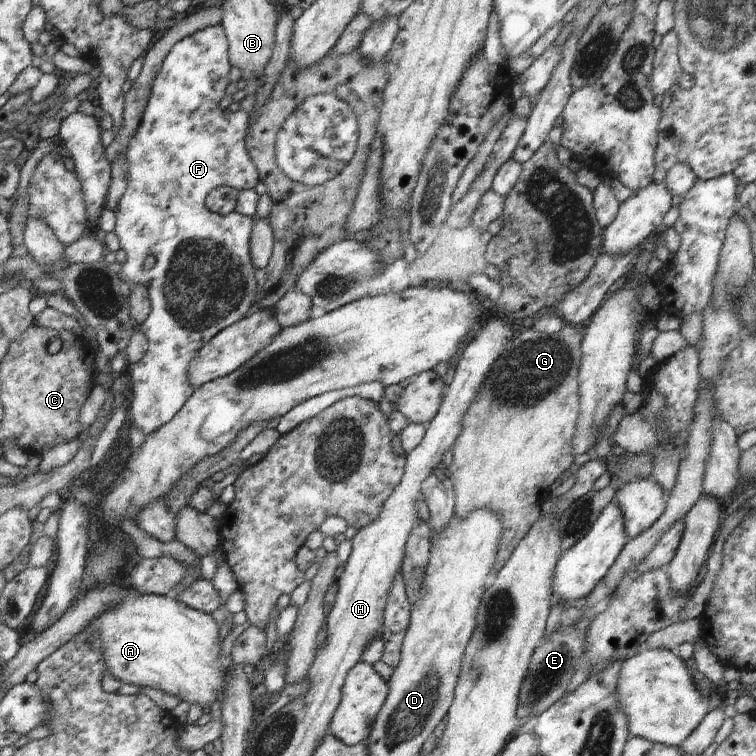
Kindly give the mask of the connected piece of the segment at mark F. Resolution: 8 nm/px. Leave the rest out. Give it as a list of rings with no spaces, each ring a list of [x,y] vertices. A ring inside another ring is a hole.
[[[222,24],[206,27],[188,35],[180,42],[177,42],[170,52],[164,58],[162,66],[152,82],[151,95],[148,99],[148,104],[142,113],[140,124],[134,133],[134,136],[129,140],[127,149],[125,150],[125,159],[127,160],[128,169],[128,184],[124,194],[119,200],[119,205],[116,216],[115,231],[119,238],[121,248],[126,253],[126,260],[118,269],[120,278],[126,286],[128,284],[142,285],[146,288],[149,294],[149,303],[151,309],[149,315],[145,318],[142,327],[143,333],[147,338],[147,353],[138,364],[129,365],[127,375],[129,378],[129,403],[128,403],[128,417],[126,418],[126,426],[131,426],[134,422],[140,430],[143,430],[145,436],[166,424],[192,396],[192,393],[197,389],[191,384],[188,374],[188,365],[193,361],[199,348],[206,344],[212,337],[215,337],[220,331],[223,331],[232,323],[238,322],[246,318],[251,312],[253,305],[253,298],[258,292],[259,286],[254,278],[256,268],[251,261],[251,234],[253,227],[253,220],[240,214],[218,215],[206,208],[205,198],[219,186],[229,186],[243,191],[244,189],[254,189],[259,181],[259,174],[257,166],[248,154],[245,145],[245,131],[249,126],[248,120],[244,119],[246,108],[244,107],[239,114],[228,115],[227,110],[220,108],[220,100],[226,94],[226,86],[230,83],[228,76],[232,70],[231,62],[229,61],[229,44],[228,39]]]

